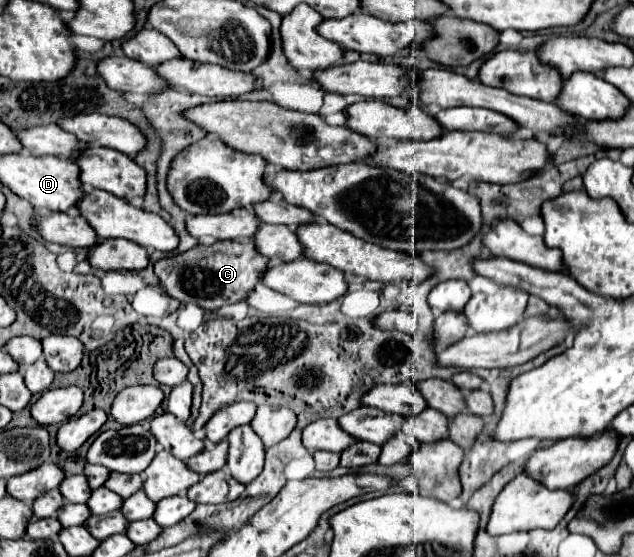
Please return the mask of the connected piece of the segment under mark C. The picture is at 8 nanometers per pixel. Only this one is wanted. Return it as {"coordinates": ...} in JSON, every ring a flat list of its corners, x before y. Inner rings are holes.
{"coordinates":[[221,240,215,246,195,246,193,250,185,254,177,254,171,258,163,258,155,264,155,274,161,280,161,286,165,292,183,302,183,304,197,304,201,308,207,308,211,312,243,302,251,290,261,282,263,272,271,266,271,260,267,256,261,256,255,248,255,244,249,242,229,242]]}

